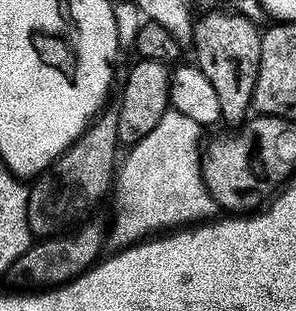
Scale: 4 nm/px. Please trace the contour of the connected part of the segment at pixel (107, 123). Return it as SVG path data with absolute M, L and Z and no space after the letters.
M105 107L84 133L31 181L28 189L28 222L33 237L47 238L79 225L87 217L84 215L99 202L100 195L112 180L112 147L118 144L116 114L115 107Z

